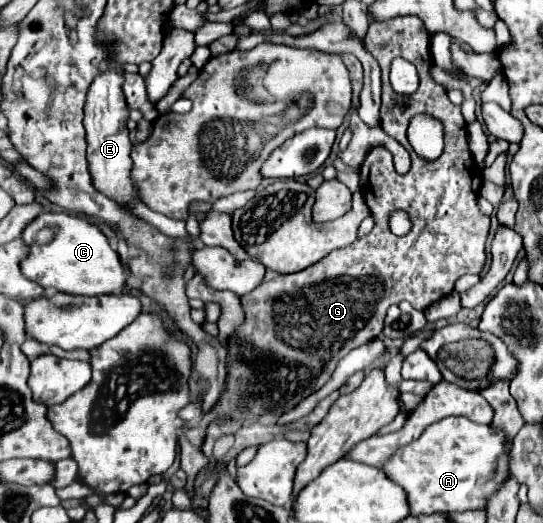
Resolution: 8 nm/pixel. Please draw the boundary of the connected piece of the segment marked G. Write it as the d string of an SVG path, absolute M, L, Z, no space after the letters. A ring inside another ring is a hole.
M396 16L386 22L372 22L364 42L366 42L366 50L378 60L382 68L380 126L388 136L394 136L410 152L412 168L406 176L400 176L394 170L392 154L388 150L384 148L370 150L370 154L366 156L360 168L360 190L370 208L370 214L374 216L372 232L366 238L350 244L348 248L330 252L326 258L322 258L318 264L306 270L276 276L274 280L262 282L256 290L242 296L242 308L246 312L246 320L228 340L228 356L232 360L228 368L228 390L224 392L220 402L202 418L202 422L196 428L180 436L180 468L187 474L184 489L191 499L194 497L195 477L208 463L208 459L202 456L200 449L202 438L204 438L204 428L208 422L222 418L222 416L230 416L230 414L242 420L256 420L264 412L280 416L282 412L292 410L302 398L310 396L312 392L316 392L328 382L340 358L344 358L352 348L358 348L374 340L382 332L386 310L392 304L408 300L414 308L426 310L428 306L438 302L442 296L450 294L454 290L454 282L462 274L480 274L486 264L484 244L486 244L486 236L490 228L490 216L484 216L476 204L476 196L482 184L482 174L468 150L468 132L466 132L466 122L460 114L460 106L452 106L452 102L446 96L446 90L434 80L430 80L430 50L428 50L426 26L422 24L422 20L418 20L418 16ZM396 56L406 58L418 68L420 86L412 96L398 96L390 88L388 72L390 72L390 62ZM416 114L432 116L440 120L444 126L444 152L438 160L420 158L412 150L412 146L406 142L406 128ZM396 210L406 212L412 222L410 232L404 236L392 234L388 226L388 218Z

